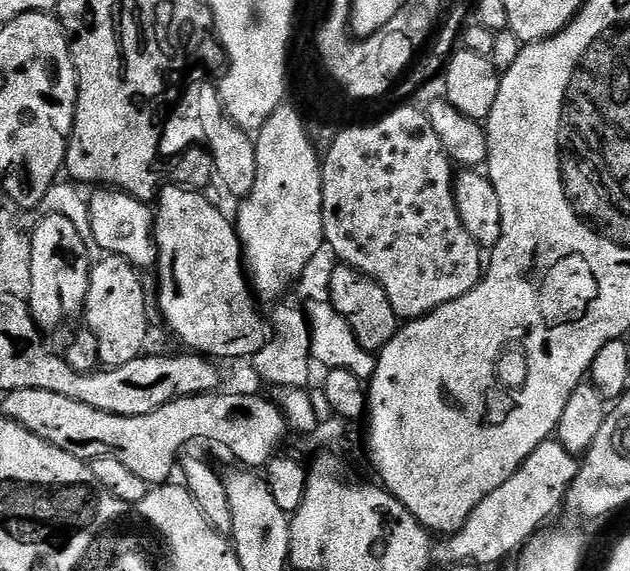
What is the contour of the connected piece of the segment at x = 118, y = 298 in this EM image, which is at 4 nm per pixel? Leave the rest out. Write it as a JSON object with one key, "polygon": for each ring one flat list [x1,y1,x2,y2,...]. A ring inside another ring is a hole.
{"polygon":[[119,255,101,256,102,260,95,262,90,269,90,284,88,297,84,308,85,326,96,337,98,346,98,361,103,368,128,365,128,361,137,359,147,350,146,338,150,335,150,315,146,312,146,287,142,284,139,268,133,267,129,261]]}

